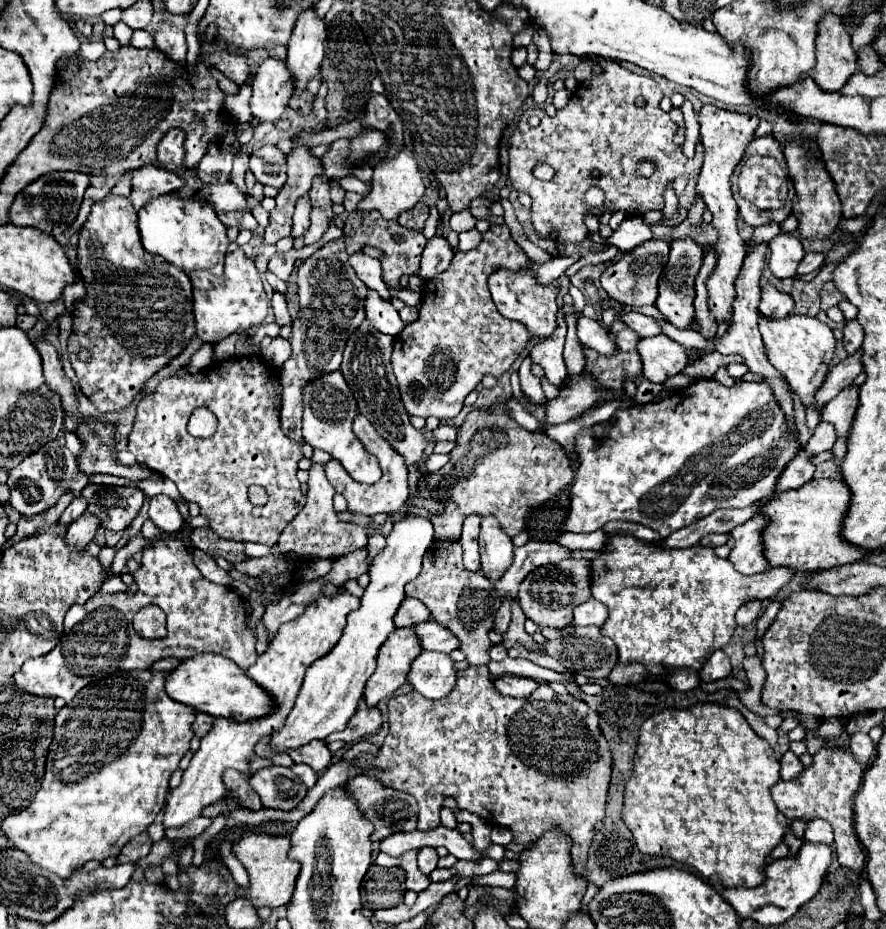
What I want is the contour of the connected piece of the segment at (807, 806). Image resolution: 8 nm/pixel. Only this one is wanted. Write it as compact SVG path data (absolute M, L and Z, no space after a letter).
M822 748L820 752L814 754L814 764L810 768L806 768L796 780L790 780L790 782L780 780L772 788L772 798L778 806L778 810L788 820L824 818L832 824L838 862L840 862L840 866L852 870L854 874L862 874L864 860L866 860L866 854L854 832L854 820L852 820L852 806L854 806L854 798L856 798L856 792L862 782L862 774L864 774L864 768L852 758L850 750Z

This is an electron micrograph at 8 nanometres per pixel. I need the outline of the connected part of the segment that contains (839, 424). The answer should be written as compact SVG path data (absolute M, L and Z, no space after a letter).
M848 386L836 400L830 400L822 410L822 420L832 422L836 426L836 434L844 440L850 436L850 428L858 408L858 386Z

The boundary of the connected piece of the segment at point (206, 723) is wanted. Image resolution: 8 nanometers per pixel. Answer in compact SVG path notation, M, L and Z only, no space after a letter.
M196 712L196 720L194 720L194 724L192 724L192 730L194 730L196 738L202 738L202 736L208 732L212 720L214 720L212 716L208 716L208 714L204 714L204 712Z

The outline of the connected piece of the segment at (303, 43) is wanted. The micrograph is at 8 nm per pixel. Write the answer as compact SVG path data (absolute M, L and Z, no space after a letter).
M314 8L304 12L296 22L292 32L292 40L288 42L288 72L292 74L292 82L296 90L306 90L308 82L320 72L320 64L324 60L324 40L326 26L314 14Z

